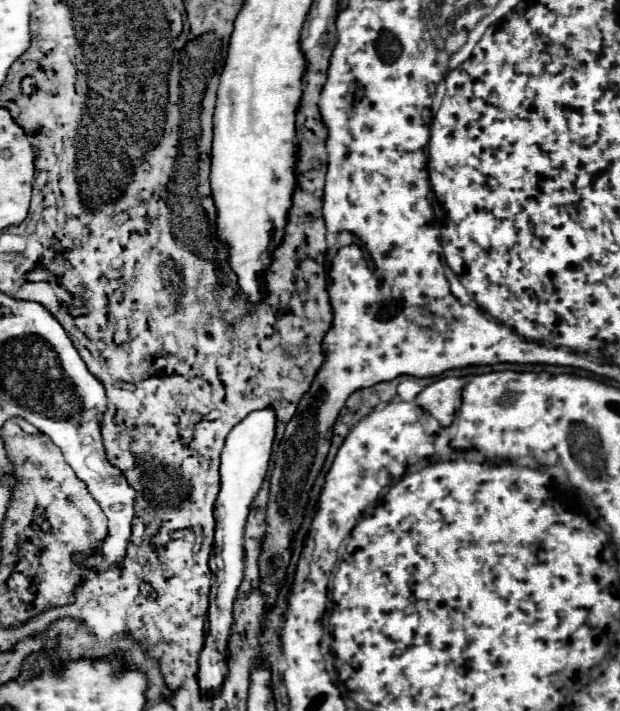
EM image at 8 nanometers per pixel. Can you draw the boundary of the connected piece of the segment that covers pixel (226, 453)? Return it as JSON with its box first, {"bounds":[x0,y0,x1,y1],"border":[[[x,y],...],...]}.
{"bounds":[199,406,275,694],"border":[[[271,406],[251,412],[243,422],[239,422],[227,436],[225,448],[221,454],[221,492],[217,496],[215,504],[215,554],[209,560],[211,570],[215,572],[215,584],[213,584],[213,604],[209,608],[209,622],[211,622],[211,634],[207,638],[207,644],[199,658],[199,686],[207,690],[209,694],[215,692],[215,688],[223,682],[227,676],[225,656],[227,656],[227,642],[231,634],[231,606],[235,600],[235,588],[241,584],[243,578],[243,526],[247,520],[249,506],[253,498],[257,496],[271,458],[271,448],[275,442],[275,410]]]}

